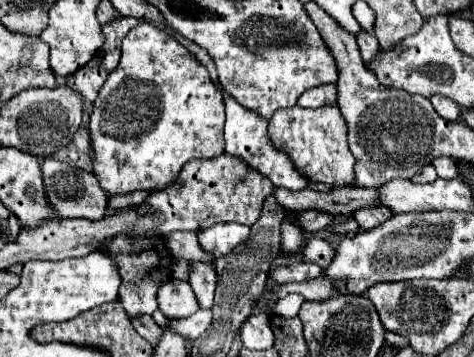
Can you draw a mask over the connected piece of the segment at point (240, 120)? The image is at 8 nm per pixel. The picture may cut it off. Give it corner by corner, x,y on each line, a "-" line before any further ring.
223,92
223,102
225,102
225,112
227,112
227,122
225,122
225,152
241,156
251,168
267,176
275,186
287,188
287,190
301,190
307,186
307,180
299,176
295,170
293,162
285,158
283,152
275,150
267,136
267,122
253,114
251,110
245,110
239,102
235,102
227,92

